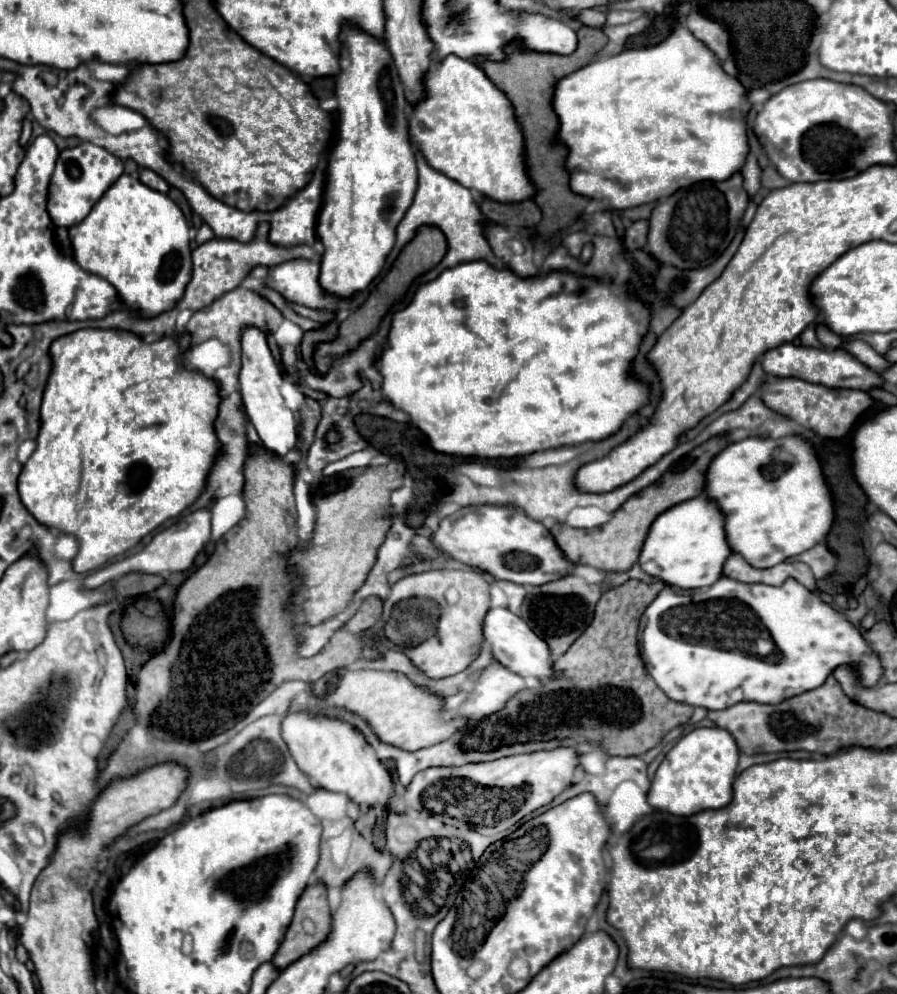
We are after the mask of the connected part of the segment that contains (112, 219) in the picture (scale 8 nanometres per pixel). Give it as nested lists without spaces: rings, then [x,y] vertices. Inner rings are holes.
[[[121,174],[107,188],[89,216],[69,228],[69,236],[79,266],[107,280],[127,306],[137,304],[143,314],[171,310],[191,278],[191,240],[181,208],[167,194],[151,190],[129,174]]]

